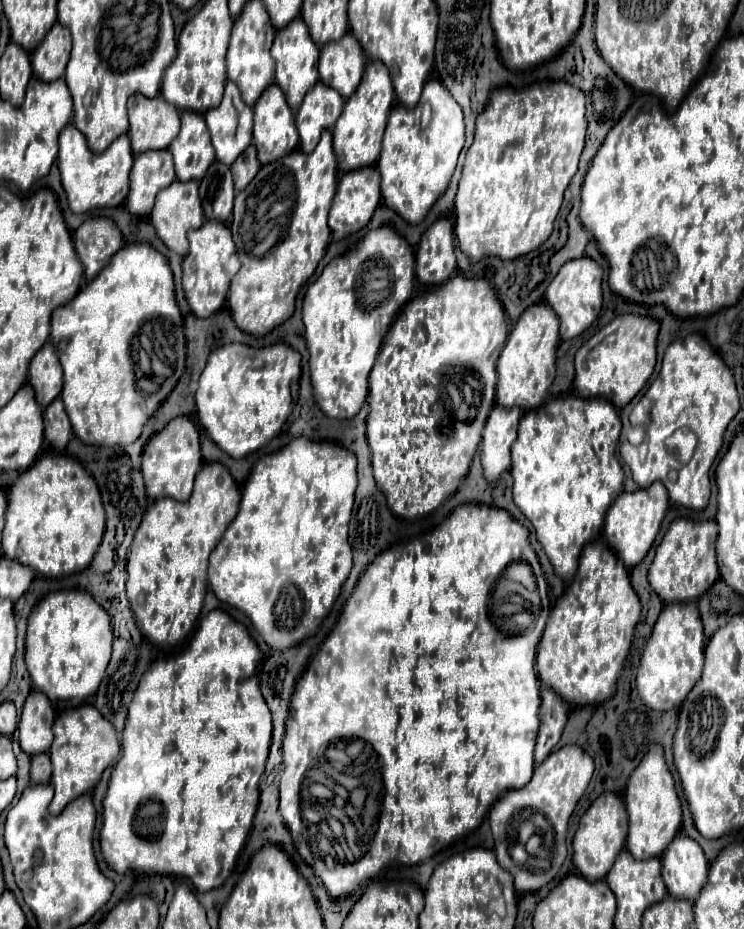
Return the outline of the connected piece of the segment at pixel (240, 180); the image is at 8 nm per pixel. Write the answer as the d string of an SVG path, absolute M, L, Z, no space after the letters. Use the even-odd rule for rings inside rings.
M250 143L248 149L232 163L236 191L242 191L256 177L258 169L260 169L260 161L258 161L258 153L256 153L256 145Z

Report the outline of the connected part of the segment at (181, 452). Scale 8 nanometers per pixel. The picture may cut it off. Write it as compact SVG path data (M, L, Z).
M188 417L172 419L160 433L154 433L142 453L142 475L146 483L146 493L150 499L172 497L176 501L186 501L192 493L194 477L202 465L200 453L200 433Z

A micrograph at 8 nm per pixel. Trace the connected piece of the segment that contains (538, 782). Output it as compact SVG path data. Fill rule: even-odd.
M566 745L554 753L550 753L540 765L536 765L534 769L534 775L530 779L528 785L520 787L520 789L510 789L506 791L496 803L494 807L490 809L490 827L492 827L492 833L494 833L494 839L496 839L496 855L498 855L498 861L504 869L508 869L514 877L514 887L518 893L530 893L530 891L538 891L542 885L546 885L554 873L558 873L558 869L562 867L564 859L566 859L566 845L564 845L564 833L566 833L566 825L568 825L568 819L578 803L578 799L584 795L590 779L592 779L592 773L594 773L594 761L588 753L584 753L580 747L576 745ZM520 809L532 809L532 811L540 811L554 827L556 831L556 861L554 861L554 867L550 869L550 875L534 875L526 869L520 869L510 853L508 853L508 821L510 817L520 811Z

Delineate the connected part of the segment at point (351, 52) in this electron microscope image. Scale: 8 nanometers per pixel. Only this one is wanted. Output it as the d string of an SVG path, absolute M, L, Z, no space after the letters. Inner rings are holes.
M346 33L340 41L330 41L320 49L320 79L324 85L336 89L344 99L348 99L364 73L364 51L352 33Z

